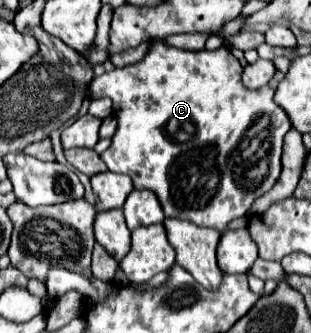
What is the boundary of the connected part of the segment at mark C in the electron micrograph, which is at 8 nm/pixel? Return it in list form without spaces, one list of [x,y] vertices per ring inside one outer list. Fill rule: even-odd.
[[[151,42],[149,44],[149,50],[147,54],[131,64],[131,66],[125,66],[125,68],[115,68],[103,76],[95,76],[93,82],[91,82],[91,98],[97,100],[97,98],[103,98],[103,96],[109,96],[113,100],[113,110],[115,110],[115,116],[119,120],[119,126],[117,126],[117,132],[113,136],[113,142],[111,146],[101,154],[101,160],[107,164],[107,168],[111,172],[121,172],[121,174],[129,174],[135,188],[141,190],[141,188],[149,188],[157,194],[161,206],[163,206],[163,212],[167,218],[181,218],[181,220],[189,220],[189,222],[195,222],[197,226],[209,226],[209,228],[215,228],[219,232],[225,230],[225,226],[239,218],[239,216],[245,216],[253,204],[255,198],[259,198],[261,194],[269,192],[273,188],[273,184],[277,182],[279,174],[281,174],[281,146],[283,146],[283,136],[289,132],[291,128],[291,122],[285,114],[285,110],[281,106],[277,106],[273,102],[273,90],[271,86],[261,86],[259,90],[249,90],[241,84],[241,64],[239,60],[229,52],[227,46],[221,46],[217,50],[199,50],[199,52],[191,52],[191,50],[181,50],[181,48],[173,48],[173,46],[167,46],[165,42]],[[263,118],[263,138],[257,138],[253,140],[255,148],[241,148],[241,140],[245,138],[245,134],[255,126],[255,122]]]

